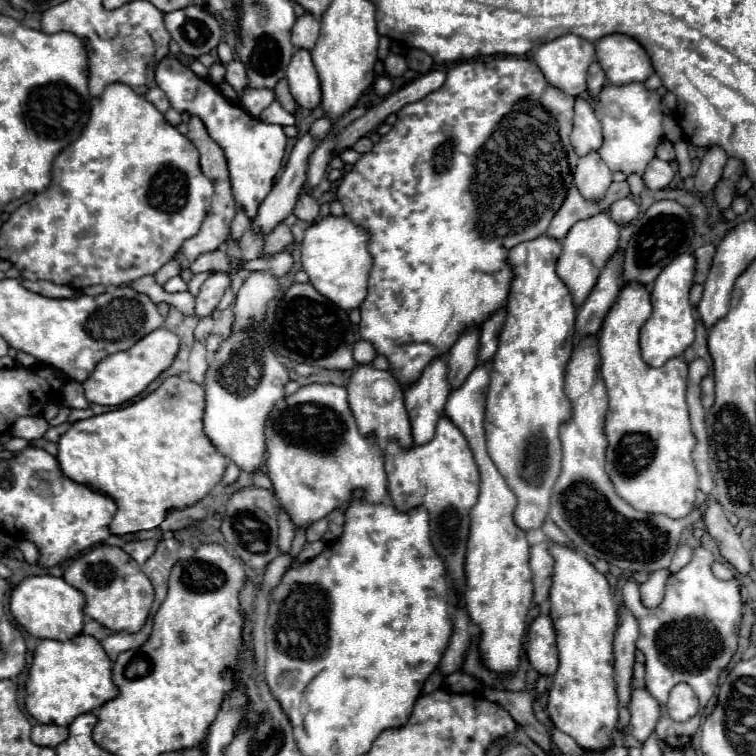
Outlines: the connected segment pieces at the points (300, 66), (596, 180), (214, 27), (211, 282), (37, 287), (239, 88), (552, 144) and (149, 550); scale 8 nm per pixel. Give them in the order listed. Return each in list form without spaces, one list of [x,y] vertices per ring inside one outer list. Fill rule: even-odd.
[[[297,50],[293,54],[293,60],[287,70],[287,82],[295,102],[301,108],[313,110],[319,106],[321,88],[319,88],[319,78],[317,78],[309,50]]]
[[[591,152],[589,156],[579,158],[579,164],[573,172],[573,182],[585,200],[595,202],[607,194],[613,182],[611,176],[613,172],[609,170],[609,166],[599,158],[597,152]]]
[[[197,4],[165,14],[165,26],[181,52],[193,58],[209,54],[223,40],[221,24]]]
[[[211,274],[205,284],[201,286],[199,294],[197,294],[197,306],[195,306],[195,314],[199,318],[207,318],[213,314],[213,310],[217,308],[217,304],[221,302],[225,290],[229,288],[229,278],[227,274]]]
[[[21,280],[23,286],[31,292],[37,292],[41,296],[47,296],[47,298],[79,298],[81,292],[71,288],[71,286],[57,286],[57,284],[49,284],[49,282],[29,282],[29,280]]]
[[[231,62],[227,66],[227,74],[225,74],[225,82],[229,82],[233,86],[233,90],[237,92],[237,96],[241,96],[245,92],[245,88],[249,86],[249,80],[245,76],[245,66],[241,62]]]
[[[493,58],[489,62],[461,62],[451,66],[447,72],[445,84],[437,90],[425,96],[419,102],[407,104],[397,112],[397,122],[391,128],[389,134],[385,134],[371,152],[365,152],[355,164],[353,170],[347,172],[337,188],[337,200],[343,204],[345,216],[355,222],[355,226],[369,232],[369,252],[375,260],[373,270],[369,274],[369,294],[365,302],[361,304],[361,324],[359,332],[361,338],[371,342],[379,356],[385,356],[389,360],[389,372],[393,378],[401,384],[401,388],[409,388],[409,384],[415,384],[425,370],[429,362],[449,352],[449,348],[457,342],[457,336],[465,332],[469,326],[483,324],[491,314],[495,314],[499,308],[503,308],[509,284],[511,284],[511,270],[507,266],[507,252],[525,240],[533,240],[547,232],[549,222],[557,208],[563,204],[565,194],[571,186],[571,168],[567,162],[567,152],[571,150],[569,134],[573,128],[573,104],[575,98],[553,88],[545,76],[541,76],[541,70],[531,60],[519,60],[519,58]]]
[[[137,540],[137,542],[127,542],[123,546],[123,550],[137,562],[137,564],[143,564],[155,550],[157,542],[155,540]]]

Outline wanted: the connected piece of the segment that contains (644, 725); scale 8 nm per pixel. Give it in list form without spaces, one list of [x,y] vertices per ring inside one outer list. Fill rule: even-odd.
[[[635,688],[629,710],[631,710],[629,730],[639,742],[645,742],[653,734],[655,724],[659,720],[659,704],[657,700],[653,700],[653,696],[649,696],[647,690]]]

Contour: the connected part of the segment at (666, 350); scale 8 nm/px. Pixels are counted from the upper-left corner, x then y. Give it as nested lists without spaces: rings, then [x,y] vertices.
[[[685,252],[681,256],[675,256],[663,268],[661,276],[657,276],[657,280],[653,282],[651,288],[653,314],[641,328],[641,354],[649,366],[663,366],[669,358],[681,356],[683,350],[693,344],[695,318],[693,318],[693,306],[689,302],[693,276],[695,276],[695,256]]]

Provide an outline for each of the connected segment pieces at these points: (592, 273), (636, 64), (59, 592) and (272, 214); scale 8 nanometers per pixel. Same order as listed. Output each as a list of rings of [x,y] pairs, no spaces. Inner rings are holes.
[[[595,214],[589,220],[577,222],[561,242],[563,252],[561,252],[561,258],[557,260],[557,274],[571,290],[571,296],[577,308],[587,300],[587,296],[591,294],[591,290],[599,280],[601,270],[617,252],[617,242],[619,242],[619,226],[613,224],[613,220],[605,214]]]
[[[611,34],[595,46],[597,62],[613,86],[645,82],[653,74],[647,52],[633,38],[625,34]]]
[[[27,576],[23,578],[11,592],[9,610],[17,624],[21,624],[31,636],[35,638],[53,638],[53,640],[71,640],[73,636],[81,634],[85,624],[83,616],[85,598],[73,586],[69,586],[63,578],[57,576]]]
[[[305,134],[297,140],[281,178],[275,182],[269,196],[261,202],[257,216],[251,220],[251,228],[255,232],[271,234],[275,226],[279,226],[293,212],[295,202],[303,190],[309,154],[315,148],[317,142],[311,138],[311,134]]]

